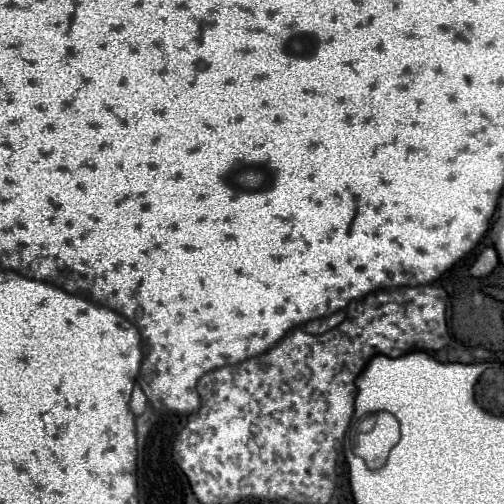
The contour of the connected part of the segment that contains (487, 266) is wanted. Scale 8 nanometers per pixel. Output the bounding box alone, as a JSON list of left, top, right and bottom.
[470,246,498,278]

